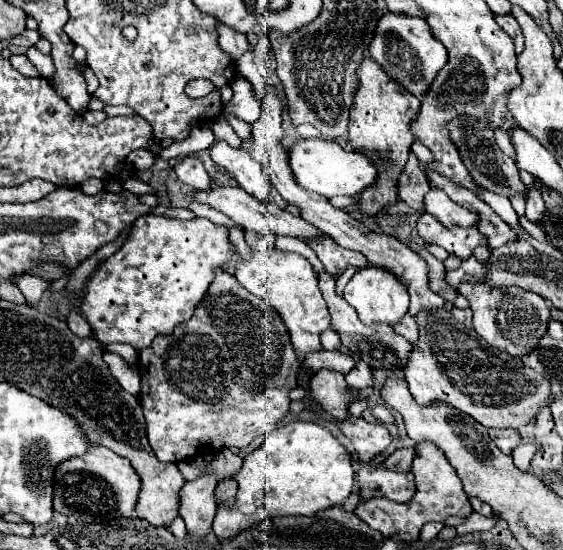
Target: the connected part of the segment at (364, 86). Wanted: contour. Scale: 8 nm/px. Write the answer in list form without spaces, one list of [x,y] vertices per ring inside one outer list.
[[[365,58],[361,62],[361,68],[357,70],[357,78],[359,78],[359,88],[355,92],[355,102],[351,108],[351,122],[349,122],[349,142],[353,146],[353,150],[365,154],[373,166],[377,168],[377,180],[357,196],[357,210],[361,214],[367,216],[375,216],[381,210],[389,208],[391,204],[395,204],[397,198],[397,178],[401,176],[407,158],[409,158],[409,148],[413,142],[413,134],[409,130],[409,124],[413,120],[413,116],[417,114],[419,108],[419,100],[409,94],[405,88],[399,88],[399,84],[395,80],[391,80],[381,66],[371,60]]]

